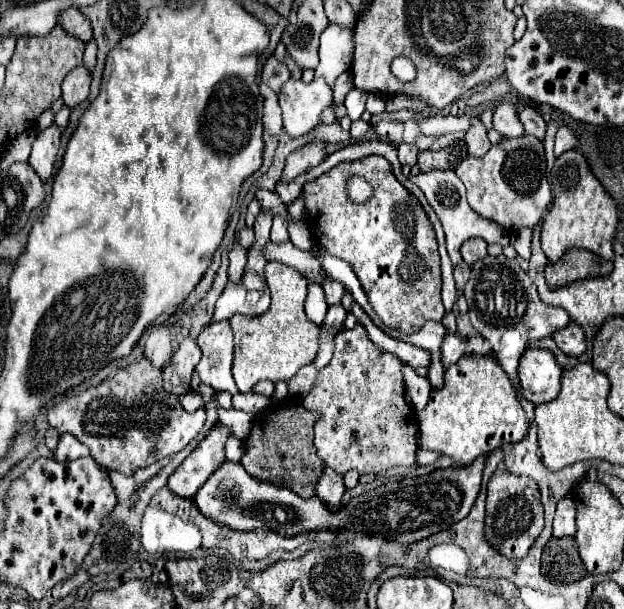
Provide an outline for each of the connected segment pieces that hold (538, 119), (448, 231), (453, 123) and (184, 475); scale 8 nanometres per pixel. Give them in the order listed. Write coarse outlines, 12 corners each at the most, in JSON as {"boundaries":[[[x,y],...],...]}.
{"boundaries":[[[524,104],[518,112],[524,136],[544,140],[546,122],[536,108]],[[454,170],[412,176],[446,234],[454,266],[468,238],[508,246],[498,224],[478,216]],[[434,116],[418,120],[426,136],[466,132],[473,116]],[[214,426],[168,478],[168,490],[192,500],[224,462],[230,430]]]}

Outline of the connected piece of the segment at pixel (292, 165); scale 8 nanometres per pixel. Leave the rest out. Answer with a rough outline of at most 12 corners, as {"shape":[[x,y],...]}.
{"shape":[[314,142],[286,158],[282,180],[294,180],[324,158],[326,146]]}

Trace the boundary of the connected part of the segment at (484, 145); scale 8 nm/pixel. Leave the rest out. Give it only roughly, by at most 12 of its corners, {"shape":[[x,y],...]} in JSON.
{"shape":[[480,118],[466,132],[470,156],[482,156],[492,148]]}

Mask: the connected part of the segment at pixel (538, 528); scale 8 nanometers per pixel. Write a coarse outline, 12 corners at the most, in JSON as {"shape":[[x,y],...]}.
{"shape":[[496,470],[484,538],[522,560],[544,528],[534,480]]}

